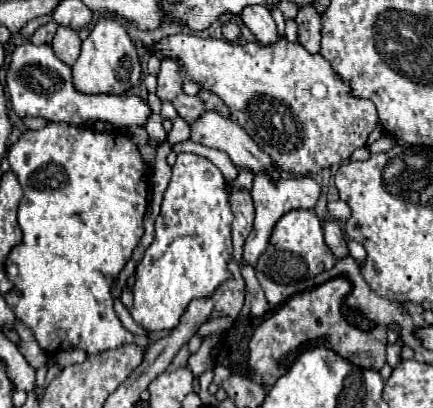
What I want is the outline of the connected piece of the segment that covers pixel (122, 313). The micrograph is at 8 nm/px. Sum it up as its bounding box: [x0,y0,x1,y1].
[114,299,148,337]

